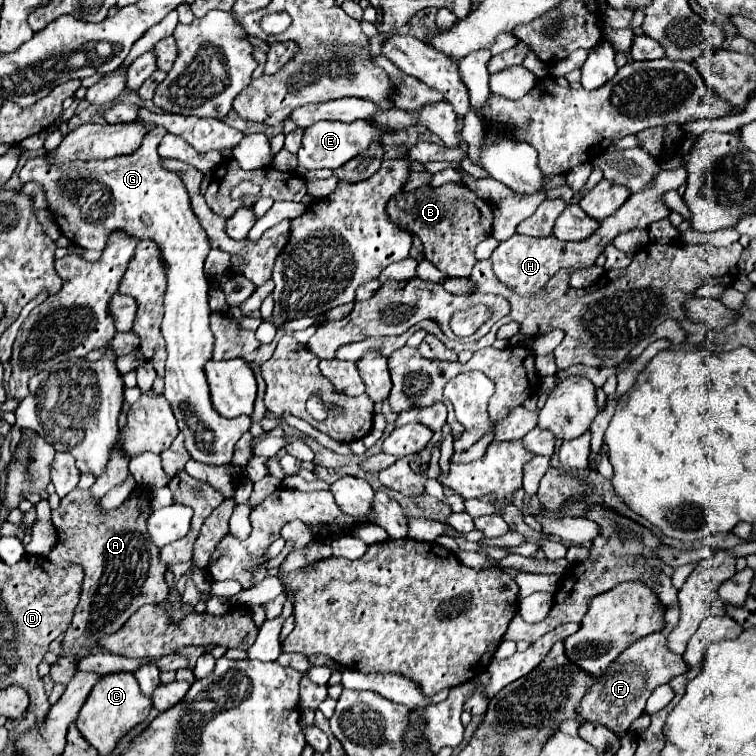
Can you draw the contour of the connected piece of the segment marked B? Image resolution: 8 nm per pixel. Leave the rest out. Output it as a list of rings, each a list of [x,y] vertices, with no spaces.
[[[444,183],[442,187],[432,187],[432,185],[422,185],[416,191],[404,191],[398,193],[396,197],[392,197],[392,201],[388,201],[388,215],[392,217],[394,225],[400,225],[400,229],[414,233],[420,237],[420,241],[424,243],[424,251],[426,251],[426,259],[434,263],[434,267],[438,267],[442,273],[446,273],[448,277],[470,277],[470,271],[476,263],[474,257],[474,247],[490,237],[492,233],[492,205],[478,199],[464,183]]]

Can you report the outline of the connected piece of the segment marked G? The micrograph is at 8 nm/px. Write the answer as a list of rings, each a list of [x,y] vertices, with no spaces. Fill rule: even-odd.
[[[154,127],[150,133],[144,135],[144,141],[136,153],[130,155],[120,155],[112,159],[90,159],[90,161],[70,161],[64,165],[48,165],[44,157],[34,157],[30,159],[22,169],[20,169],[20,183],[40,183],[46,193],[46,205],[50,215],[54,217],[56,225],[60,231],[78,247],[84,249],[94,249],[102,251],[106,245],[106,237],[114,229],[122,229],[134,237],[140,239],[154,239],[160,249],[162,249],[162,259],[168,269],[168,289],[166,289],[166,315],[162,321],[162,335],[166,339],[166,349],[168,349],[168,359],[166,359],[166,373],[164,373],[164,397],[172,405],[172,411],[178,419],[180,431],[186,435],[186,449],[188,453],[204,463],[212,465],[226,465],[232,461],[232,451],[234,443],[250,429],[250,417],[236,417],[236,419],[226,419],[220,417],[214,409],[210,399],[210,391],[204,373],[204,361],[208,357],[212,359],[212,347],[214,347],[214,335],[208,327],[210,323],[210,307],[208,307],[208,279],[204,273],[204,259],[210,251],[208,235],[204,233],[200,221],[196,221],[196,213],[192,213],[190,197],[188,191],[182,183],[182,179],[176,173],[166,171],[160,165],[158,157],[158,143],[164,137],[166,129],[164,127]],[[84,181],[88,183],[90,191],[84,191]],[[150,217],[150,225],[144,221]]]

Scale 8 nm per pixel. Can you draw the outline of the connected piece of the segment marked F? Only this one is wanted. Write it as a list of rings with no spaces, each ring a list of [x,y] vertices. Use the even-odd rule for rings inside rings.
[[[650,633],[648,637],[636,641],[630,645],[610,667],[608,671],[598,679],[598,683],[586,693],[584,701],[576,707],[578,717],[590,723],[600,723],[612,729],[616,735],[624,735],[632,721],[638,719],[644,713],[646,699],[650,693],[662,685],[668,683],[672,677],[682,675],[688,671],[688,665],[682,655],[672,653],[668,649],[668,639],[666,635],[660,633]]]

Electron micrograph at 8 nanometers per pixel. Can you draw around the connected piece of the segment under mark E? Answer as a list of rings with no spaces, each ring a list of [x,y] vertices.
[[[360,119],[360,121],[352,121],[352,123],[342,123],[342,121],[318,121],[316,125],[310,125],[304,131],[304,139],[298,151],[298,165],[306,167],[306,169],[336,169],[344,163],[348,163],[352,157],[356,157],[358,153],[366,151],[370,145],[374,143],[382,143],[382,139],[390,135],[388,129],[378,127],[372,121]]]

